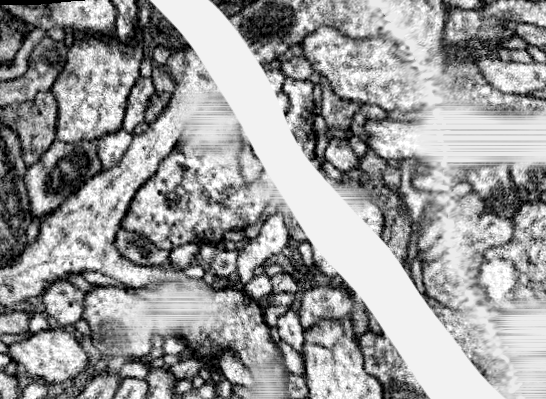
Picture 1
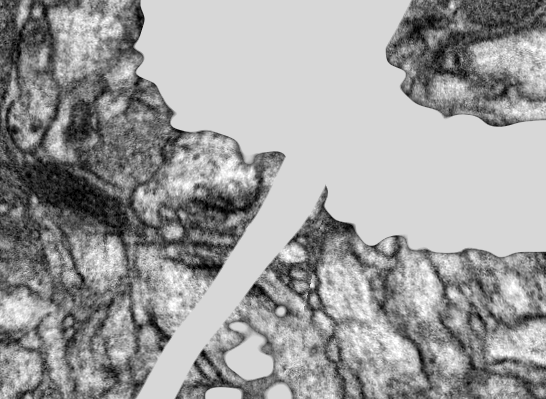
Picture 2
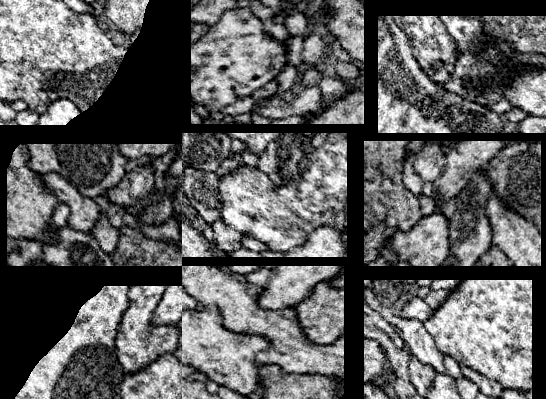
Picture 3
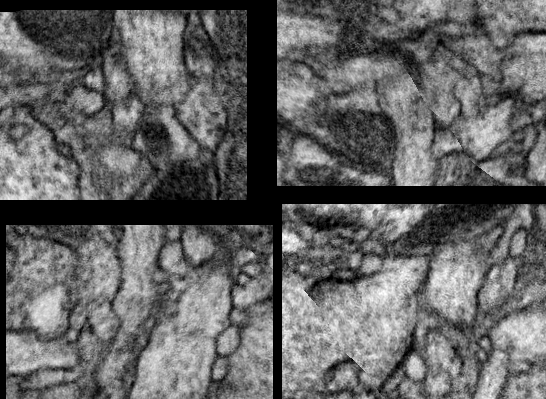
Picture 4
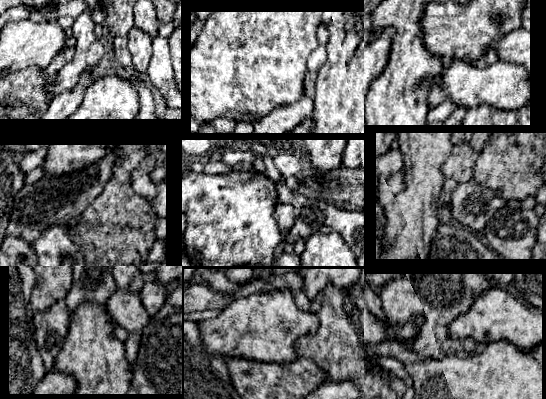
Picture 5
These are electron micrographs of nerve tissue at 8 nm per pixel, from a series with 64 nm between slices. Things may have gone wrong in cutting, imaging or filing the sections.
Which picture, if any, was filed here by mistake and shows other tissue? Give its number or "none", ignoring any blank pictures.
none

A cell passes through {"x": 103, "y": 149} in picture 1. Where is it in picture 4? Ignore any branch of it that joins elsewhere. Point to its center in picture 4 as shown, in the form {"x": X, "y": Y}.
{"x": 127, "y": 114}

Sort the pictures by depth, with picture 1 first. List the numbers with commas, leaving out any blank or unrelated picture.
1, 4, 2, 5, 3

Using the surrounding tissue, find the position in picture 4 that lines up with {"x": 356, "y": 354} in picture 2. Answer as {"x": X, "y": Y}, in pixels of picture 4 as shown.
{"x": 194, "y": 368}

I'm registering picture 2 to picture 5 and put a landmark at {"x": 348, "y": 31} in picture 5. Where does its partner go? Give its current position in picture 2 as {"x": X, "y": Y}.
{"x": 348, "y": 389}

